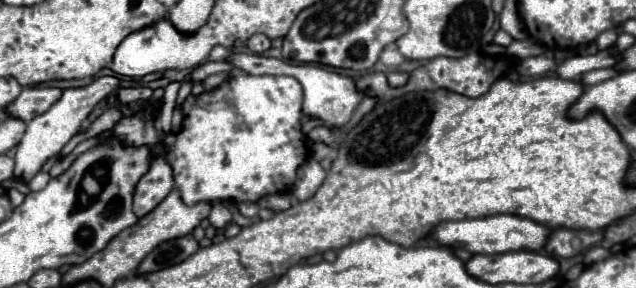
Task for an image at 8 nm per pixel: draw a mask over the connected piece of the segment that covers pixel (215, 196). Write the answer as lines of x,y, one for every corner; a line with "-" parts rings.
242,74
242,76
234,76
230,78
228,82
224,82
222,86
210,90
210,92
202,92
200,96
188,96
186,102
182,104
182,128
178,132
162,132
154,126
154,120
162,108
162,104
152,104
132,116
124,116
120,118
114,128
112,128
112,140
118,140
120,144
124,146
132,146
132,148
140,148
140,146
148,146
152,150
152,156
154,150
162,144
164,146
164,154
168,158
168,164
172,166
172,178
174,178
174,186
176,190
180,192
180,198
186,206
192,206
192,204
198,204
198,202
224,202
224,200
234,200
234,202
258,202
262,196
268,196
268,194
276,194
276,192
290,192
292,186
294,186
294,180
296,180
296,172
298,168
306,162
308,158
308,146
304,142
304,132
302,132
302,124
300,124
300,118
302,118
302,100
304,100
304,92
300,90
300,82
296,82
296,78
290,78
290,76
252,76
252,74

